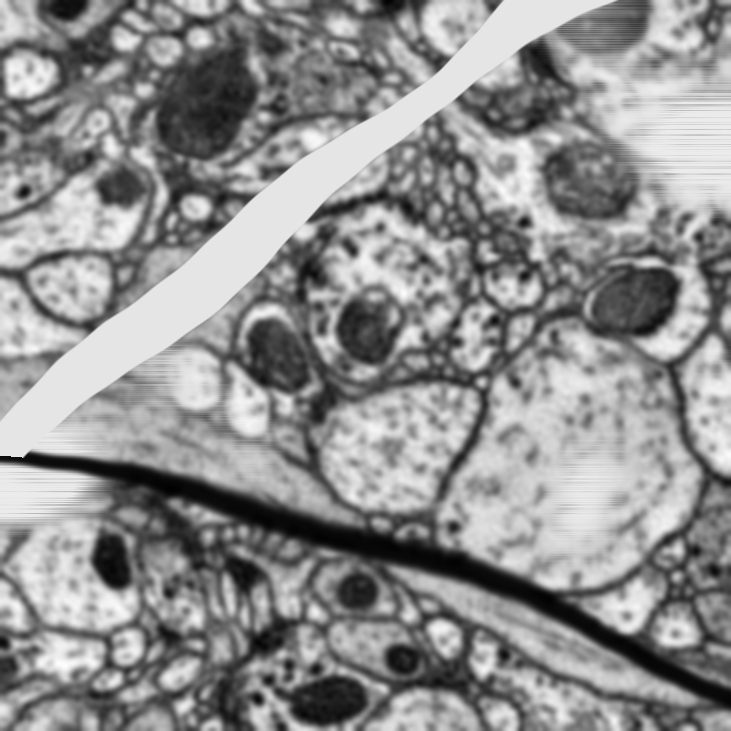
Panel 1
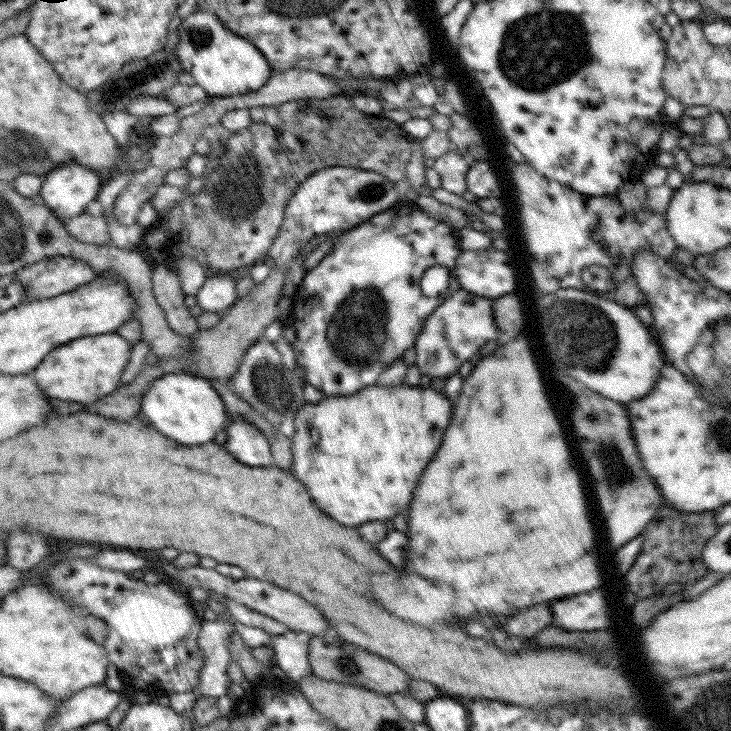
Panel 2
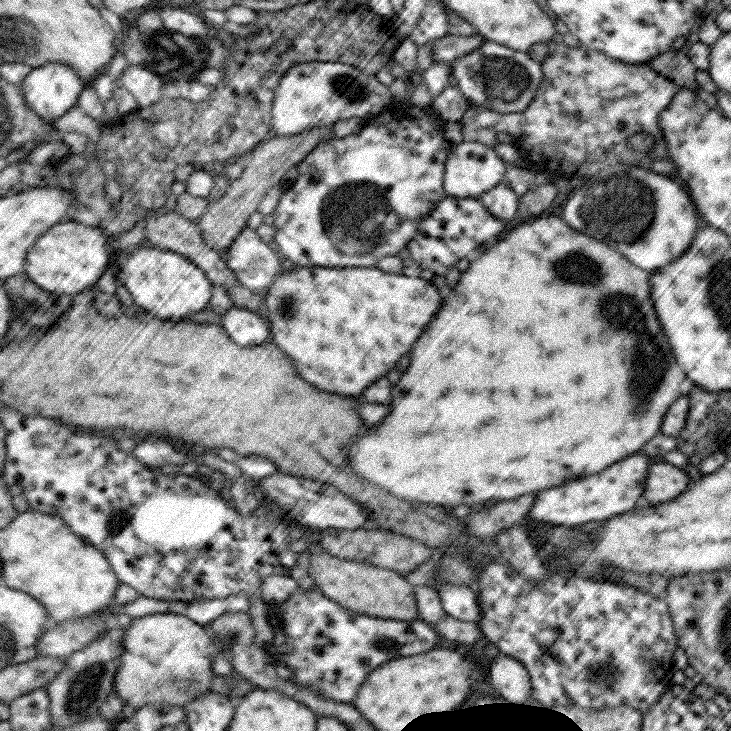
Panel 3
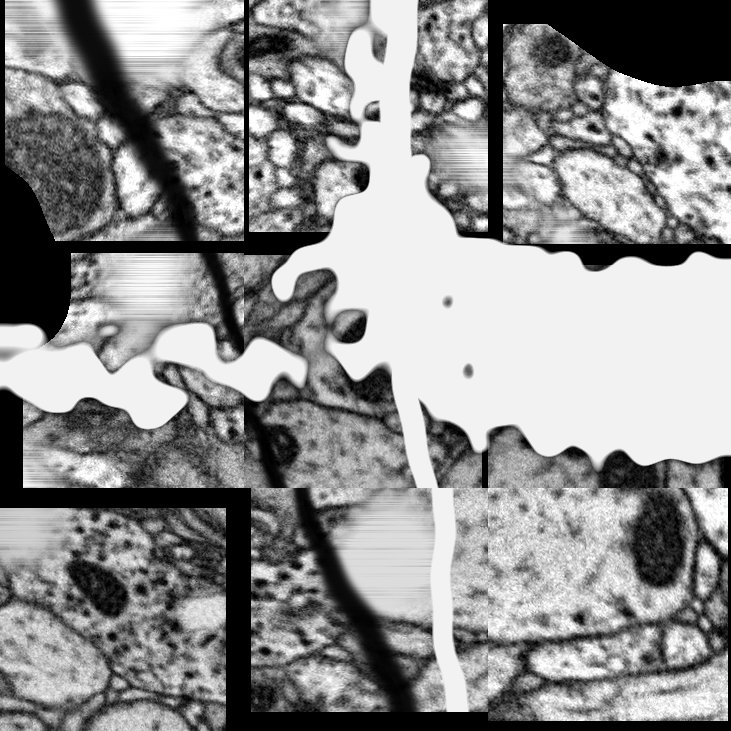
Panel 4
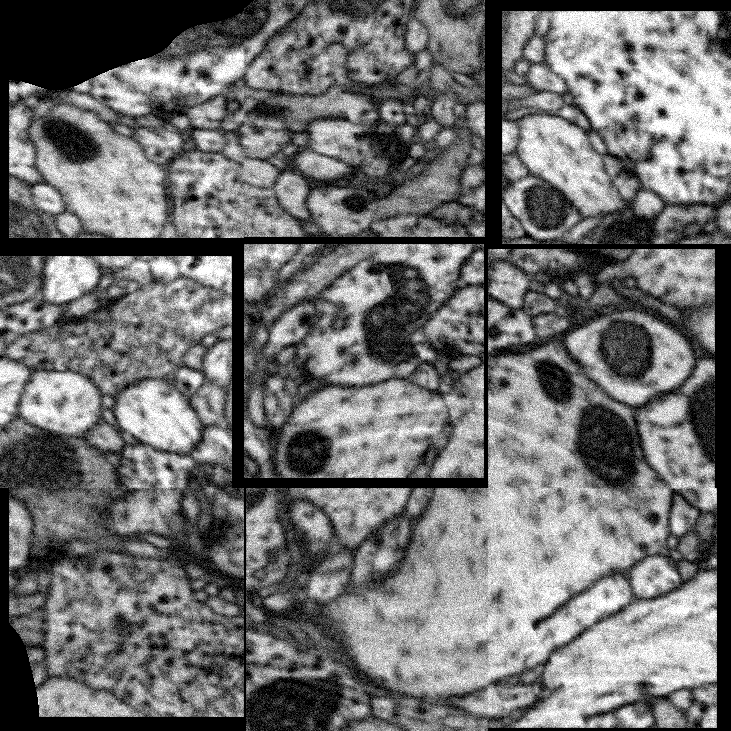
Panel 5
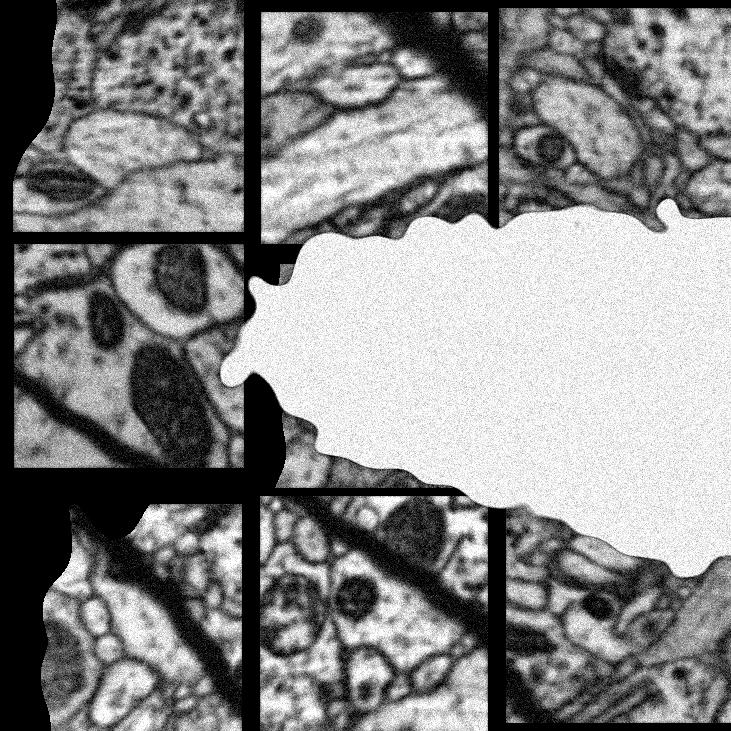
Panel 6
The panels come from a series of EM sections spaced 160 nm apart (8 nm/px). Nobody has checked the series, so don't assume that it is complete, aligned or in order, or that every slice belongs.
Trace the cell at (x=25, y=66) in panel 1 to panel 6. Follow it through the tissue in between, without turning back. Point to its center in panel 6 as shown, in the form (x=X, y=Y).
(x=125, y=686)

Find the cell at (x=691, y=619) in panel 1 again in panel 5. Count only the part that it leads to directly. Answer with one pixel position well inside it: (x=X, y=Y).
(x=656, y=576)

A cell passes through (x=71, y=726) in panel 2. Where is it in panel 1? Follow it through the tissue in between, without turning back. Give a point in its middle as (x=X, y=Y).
(x=128, y=648)

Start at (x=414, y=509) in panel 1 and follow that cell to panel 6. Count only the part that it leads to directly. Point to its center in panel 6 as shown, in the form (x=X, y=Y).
(x=416, y=602)

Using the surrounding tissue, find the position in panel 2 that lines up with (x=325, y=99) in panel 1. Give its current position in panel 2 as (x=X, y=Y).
(x=353, y=154)

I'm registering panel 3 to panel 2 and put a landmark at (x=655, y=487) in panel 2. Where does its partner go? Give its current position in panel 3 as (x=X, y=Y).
(x=686, y=356)

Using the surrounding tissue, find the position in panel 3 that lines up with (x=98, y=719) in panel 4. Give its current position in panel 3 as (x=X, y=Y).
(x=108, y=632)

